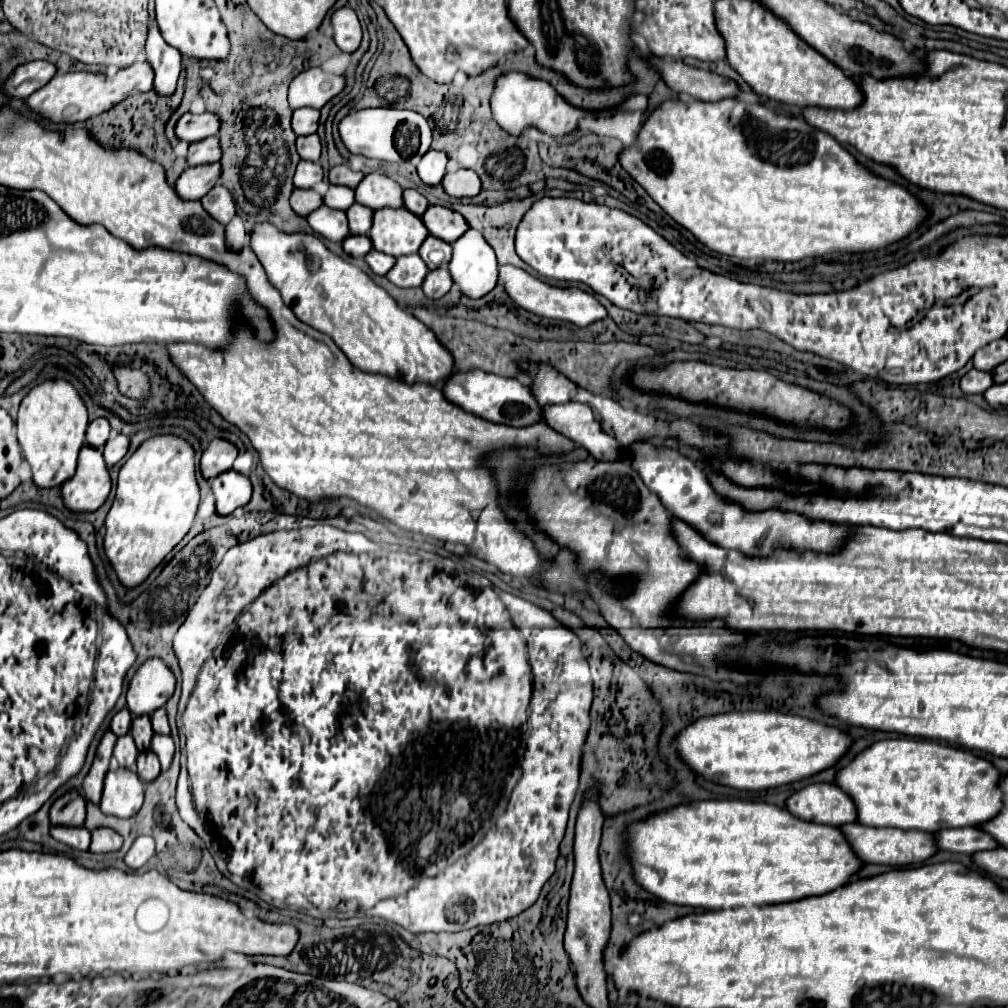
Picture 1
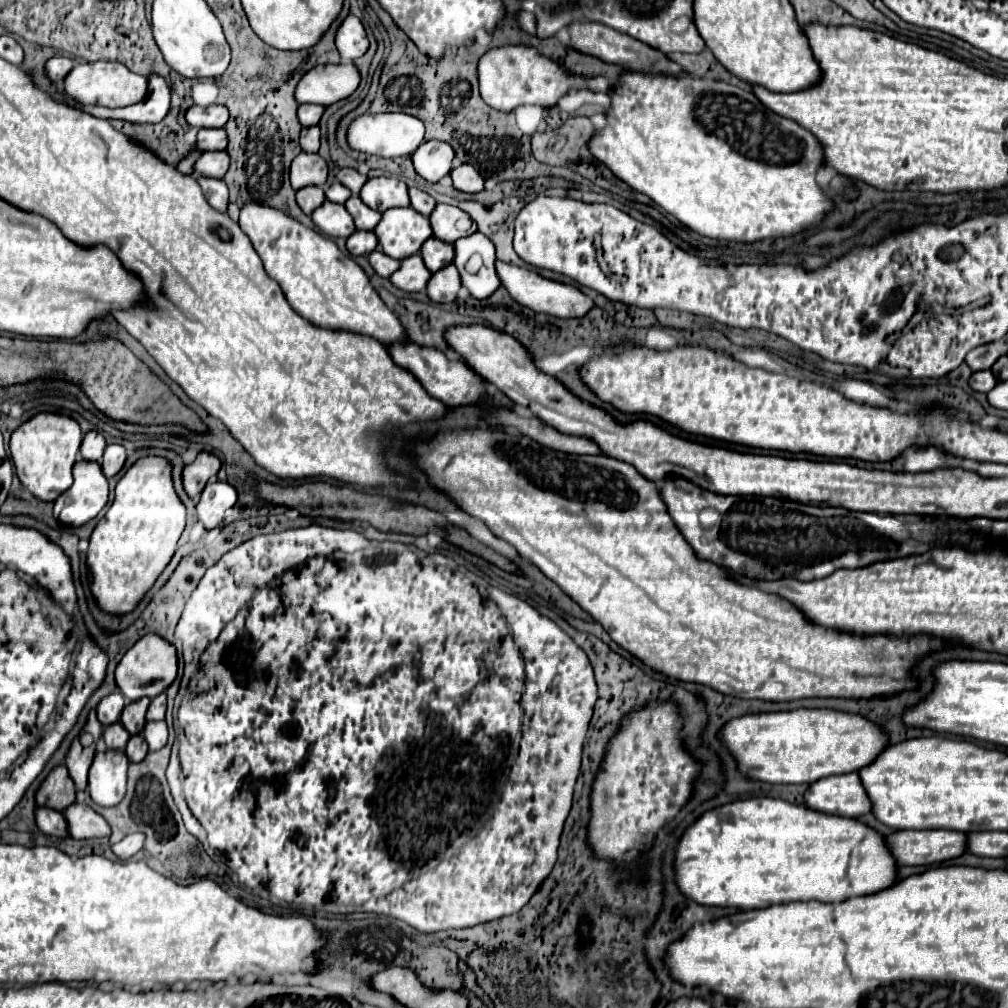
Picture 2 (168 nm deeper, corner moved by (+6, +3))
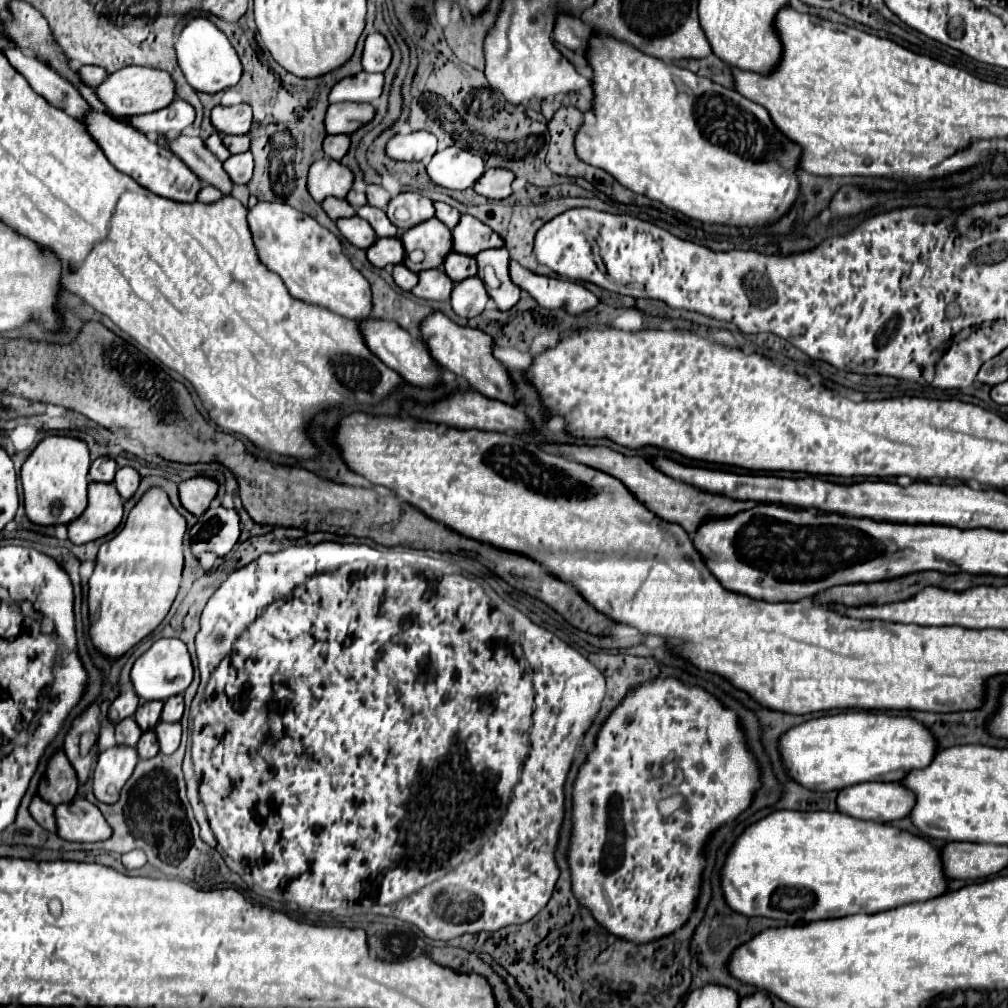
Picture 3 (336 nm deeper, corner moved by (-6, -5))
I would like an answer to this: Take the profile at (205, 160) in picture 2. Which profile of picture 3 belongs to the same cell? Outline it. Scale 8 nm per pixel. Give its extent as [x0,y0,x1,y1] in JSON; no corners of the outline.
[224,151,254,185]

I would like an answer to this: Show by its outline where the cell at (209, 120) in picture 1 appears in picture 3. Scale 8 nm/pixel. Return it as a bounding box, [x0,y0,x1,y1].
[212,103,252,135]

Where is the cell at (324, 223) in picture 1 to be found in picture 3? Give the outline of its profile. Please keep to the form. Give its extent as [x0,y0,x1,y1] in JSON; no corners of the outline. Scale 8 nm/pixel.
[336,217,376,249]

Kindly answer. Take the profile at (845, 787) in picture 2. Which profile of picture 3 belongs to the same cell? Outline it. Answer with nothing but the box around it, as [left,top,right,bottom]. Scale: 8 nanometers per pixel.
[838,783,916,823]

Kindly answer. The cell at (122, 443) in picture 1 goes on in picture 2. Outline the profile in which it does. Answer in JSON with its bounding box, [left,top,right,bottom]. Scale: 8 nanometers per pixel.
[102,443,126,477]

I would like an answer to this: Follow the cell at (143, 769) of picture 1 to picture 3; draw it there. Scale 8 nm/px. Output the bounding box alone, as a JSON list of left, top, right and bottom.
[136,729,158,759]

